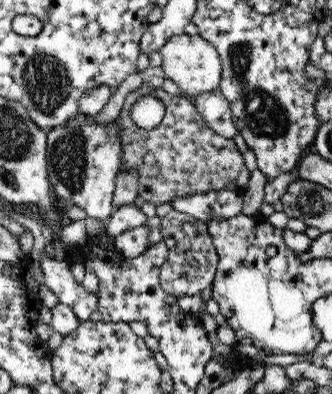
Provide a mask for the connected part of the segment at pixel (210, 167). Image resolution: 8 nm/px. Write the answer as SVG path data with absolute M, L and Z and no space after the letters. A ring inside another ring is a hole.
M143 85L129 93L124 100L119 115L123 135L121 171L126 171L130 167L139 169L140 183L137 192L143 196L144 201L150 201L158 206L174 198L197 198L209 191L245 190L251 172L246 168L244 158L238 152L234 140L222 137L210 129L191 98L179 94L171 99L162 88L154 91L148 85ZM150 95L157 95L166 103L164 117L160 125L144 129L134 123L131 109L140 98Z

